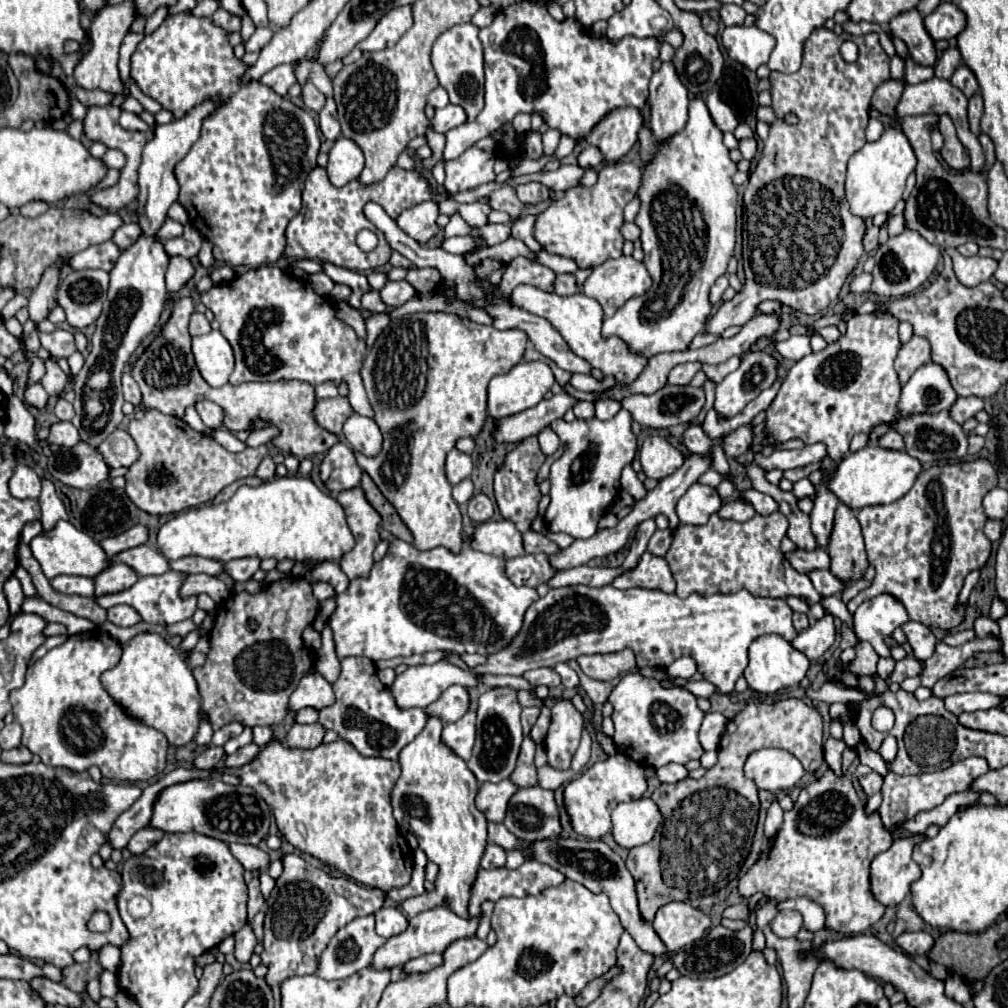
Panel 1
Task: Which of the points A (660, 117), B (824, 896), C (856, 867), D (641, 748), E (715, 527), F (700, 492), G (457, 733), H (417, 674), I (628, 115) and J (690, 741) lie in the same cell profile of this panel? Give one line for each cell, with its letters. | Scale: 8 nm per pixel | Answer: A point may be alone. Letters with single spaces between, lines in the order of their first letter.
A
B C
D J
E
F
G
H
I

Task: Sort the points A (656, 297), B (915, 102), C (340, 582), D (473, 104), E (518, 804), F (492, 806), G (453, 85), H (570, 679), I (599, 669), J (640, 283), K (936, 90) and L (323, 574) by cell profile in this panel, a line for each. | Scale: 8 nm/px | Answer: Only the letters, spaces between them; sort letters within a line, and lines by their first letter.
A
B K
C L
D G
E
F
H
I
J

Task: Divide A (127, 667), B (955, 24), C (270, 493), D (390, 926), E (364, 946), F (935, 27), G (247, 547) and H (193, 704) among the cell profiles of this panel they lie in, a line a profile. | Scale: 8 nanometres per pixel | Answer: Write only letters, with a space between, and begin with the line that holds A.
A H
B F
C G
D
E

